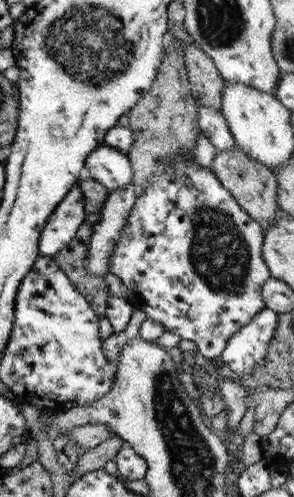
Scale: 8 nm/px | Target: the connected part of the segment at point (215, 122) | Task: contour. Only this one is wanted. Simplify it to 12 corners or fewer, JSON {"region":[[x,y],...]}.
{"region":[[198,104],[198,127],[217,152],[237,148],[224,115]]}

